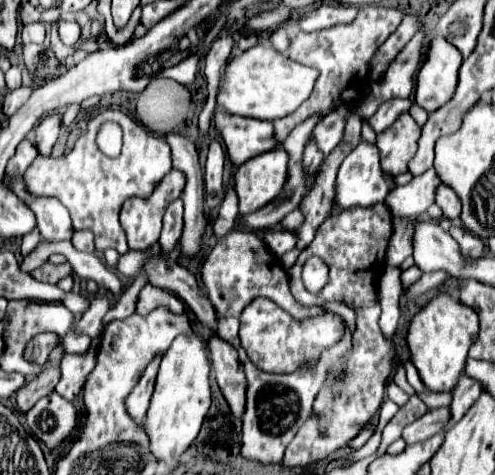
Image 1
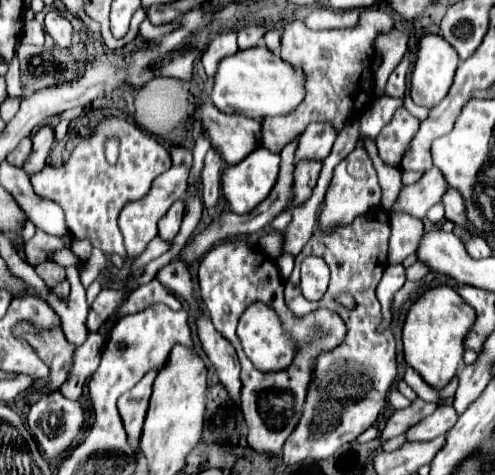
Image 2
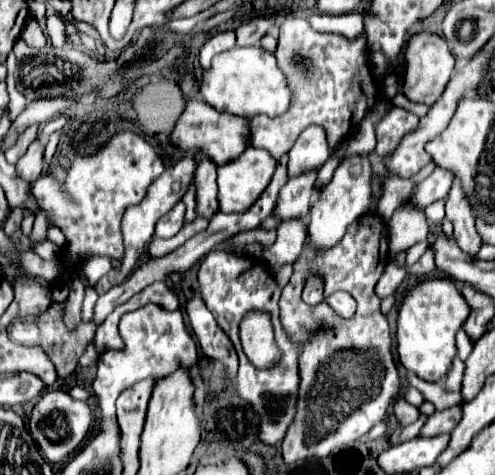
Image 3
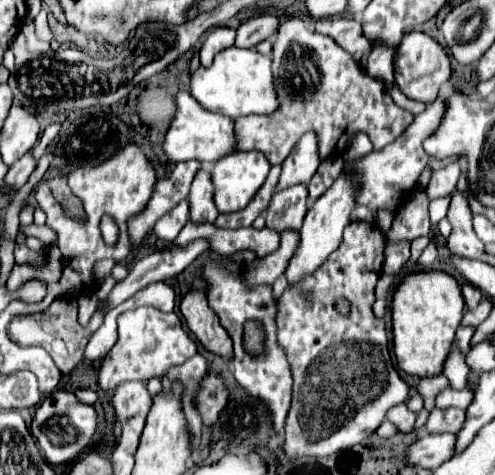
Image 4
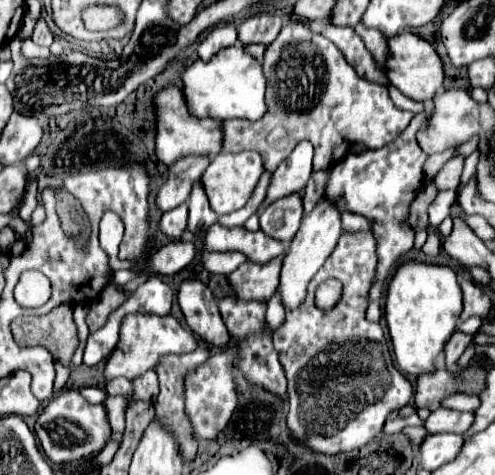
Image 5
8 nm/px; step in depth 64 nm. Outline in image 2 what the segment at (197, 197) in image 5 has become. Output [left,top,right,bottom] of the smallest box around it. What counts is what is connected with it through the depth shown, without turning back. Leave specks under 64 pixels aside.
[200,148,222,208]

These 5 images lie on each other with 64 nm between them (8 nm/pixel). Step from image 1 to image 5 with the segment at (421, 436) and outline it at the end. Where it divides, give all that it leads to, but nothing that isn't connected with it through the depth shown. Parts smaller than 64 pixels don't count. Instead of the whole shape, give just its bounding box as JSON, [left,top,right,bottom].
[424,408,472,434]

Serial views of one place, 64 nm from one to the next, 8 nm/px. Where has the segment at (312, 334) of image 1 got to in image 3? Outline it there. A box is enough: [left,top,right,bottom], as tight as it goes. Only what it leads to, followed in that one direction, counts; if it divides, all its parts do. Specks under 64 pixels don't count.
[240,312,282,368]

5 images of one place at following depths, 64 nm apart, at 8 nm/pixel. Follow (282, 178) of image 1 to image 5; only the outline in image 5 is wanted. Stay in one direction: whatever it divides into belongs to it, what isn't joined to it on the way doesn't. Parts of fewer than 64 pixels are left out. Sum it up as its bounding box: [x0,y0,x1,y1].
[202,152,264,216]

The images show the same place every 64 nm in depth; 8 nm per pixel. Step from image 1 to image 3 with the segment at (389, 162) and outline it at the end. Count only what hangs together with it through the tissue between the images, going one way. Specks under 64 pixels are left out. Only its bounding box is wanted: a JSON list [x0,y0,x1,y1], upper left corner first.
[376,106,420,156]

